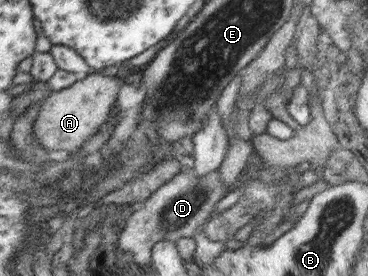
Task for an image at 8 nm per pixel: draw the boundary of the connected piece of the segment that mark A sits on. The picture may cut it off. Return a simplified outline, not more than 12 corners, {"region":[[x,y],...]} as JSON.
{"region":[[100,71],[50,92],[35,139],[79,152],[108,121],[123,84]]}

